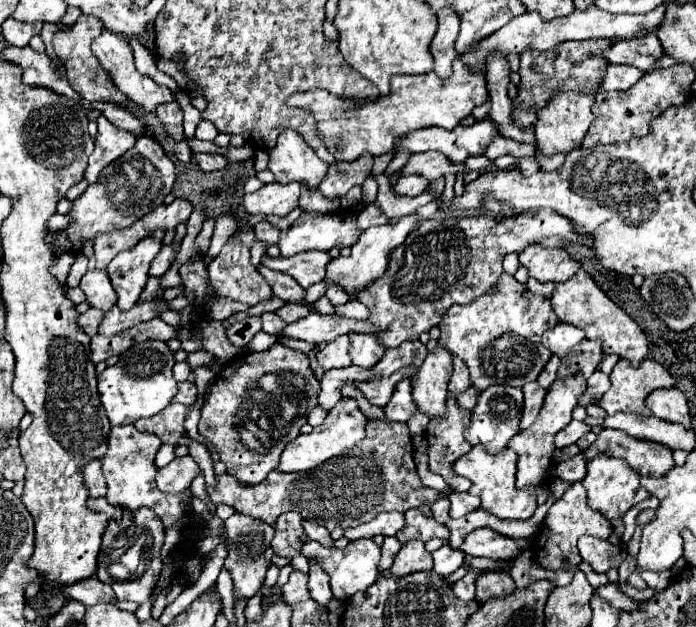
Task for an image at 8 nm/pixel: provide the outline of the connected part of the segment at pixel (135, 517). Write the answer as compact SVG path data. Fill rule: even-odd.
M135 510L123 512L123 518L119 522L109 522L103 538L101 538L101 550L97 556L97 578L101 582L109 582L117 600L131 600L137 604L143 604L157 578L161 572L161 556L159 550L163 546L165 540L165 532L163 532L163 524L159 524L159 518L155 516L153 510ZM131 548L139 548L139 562L137 566L125 566L123 564L123 554L127 554Z

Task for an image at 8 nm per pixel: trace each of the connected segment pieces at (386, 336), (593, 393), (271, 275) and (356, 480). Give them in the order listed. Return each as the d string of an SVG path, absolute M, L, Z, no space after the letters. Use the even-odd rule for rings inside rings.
M541 210L535 216L511 214L503 220L491 216L425 220L389 254L389 268L383 278L377 278L361 290L359 300L369 308L369 320L347 320L337 314L319 316L311 310L303 320L287 324L281 334L321 344L349 332L373 332L379 336L381 344L393 348L405 340L417 340L421 332L429 332L429 328L437 326L451 304L469 304L485 294L493 282L497 282L505 254L521 252L529 244L563 248L565 242L591 248L593 238L589 234L575 234L571 222L553 210Z
M595 370L595 374L587 382L587 392L583 394L583 398L579 398L579 404L585 408L591 404L599 404L599 398L609 390L609 386L611 386L609 374Z
M259 264L257 270L269 282L275 296L279 296L285 302L303 302L305 290L301 290L301 286L295 282L295 278L291 278L289 274L283 274L279 270L271 270L263 264Z
M375 420L377 424L369 430L377 432L371 434L371 452L363 448L353 448L351 452L345 452L337 458L327 460L325 464L317 466L309 472L291 472L283 474L279 470L273 470L261 484L255 486L243 486L233 476L223 474L217 476L217 490L209 490L211 502L217 504L229 504L237 512L251 514L253 518L259 518L267 524L275 524L279 514L297 510L305 520L327 526L333 530L335 526L349 528L359 526L363 522L369 522L379 512L385 510L407 510L407 508L419 508L427 517L432 517L431 504L443 496L443 492L423 486L415 462L411 458L411 436L407 424L401 422L387 422L387 420Z

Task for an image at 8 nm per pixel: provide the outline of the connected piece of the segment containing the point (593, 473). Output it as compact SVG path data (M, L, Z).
M599 454L599 456L593 458L591 462L587 462L587 476L583 478L583 486L587 488L589 506L591 506L593 510L599 510L605 518L611 520L611 524L613 524L615 532L619 534L619 538L621 538L621 534L623 534L623 530L625 530L625 524L623 524L625 512L627 512L631 506L635 506L635 504L639 504L641 500L645 500L645 498L651 496L651 494L641 486L639 478L641 478L641 474L639 474L635 468L631 468L625 460L613 458L613 456L609 456L609 454Z

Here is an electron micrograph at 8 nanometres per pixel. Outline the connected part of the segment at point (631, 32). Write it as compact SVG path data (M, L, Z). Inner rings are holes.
M667 4L657 6L655 10L641 14L641 16L631 16L631 14L609 14L599 10L597 6L589 6L587 10L575 10L569 16L561 16L561 18L553 18L553 20L543 20L539 14L535 12L525 12L519 18L513 18L511 22L507 22L507 26L499 28L497 32L493 32L491 36L487 36L487 40L481 40L477 44L475 50L463 54L463 62L471 68L479 68L481 64L485 64L485 58L493 52L499 50L505 56L511 52L521 54L523 50L551 50L555 48L559 42L565 40L589 40L589 38L639 38L639 34L651 34L657 32L663 18L665 18L665 10Z

